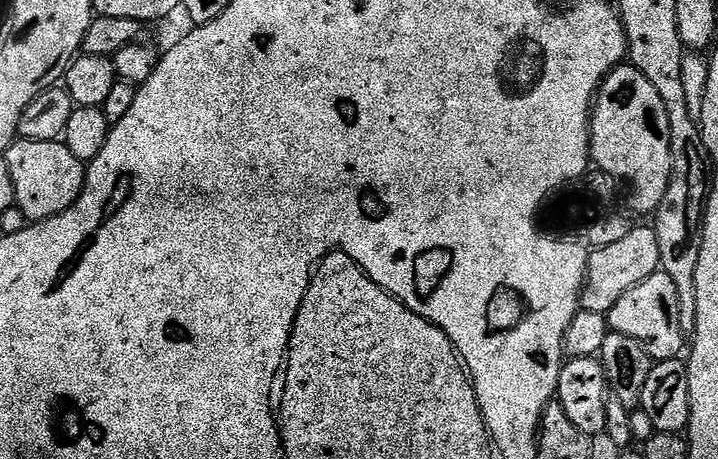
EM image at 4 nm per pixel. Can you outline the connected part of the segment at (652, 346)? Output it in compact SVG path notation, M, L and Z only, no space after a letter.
M658 271L646 278L646 282L638 282L634 290L626 290L626 294L622 294L622 298L618 298L618 302L614 302L614 306L606 313L609 329L642 342L653 361L675 360L686 348L686 334L678 322L678 298L682 295L682 288L666 272Z

